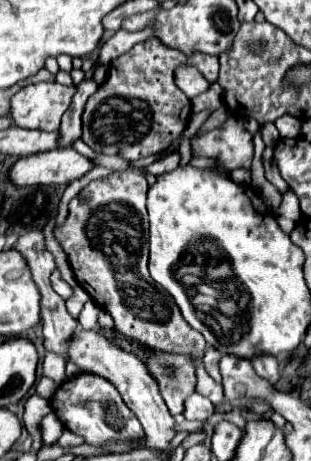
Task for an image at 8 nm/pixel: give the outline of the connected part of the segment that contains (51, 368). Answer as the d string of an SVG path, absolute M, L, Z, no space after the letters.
M46 351L46 359L44 359L44 375L54 379L58 385L62 381L66 381L66 375L64 375L64 367L66 367L66 361L60 357L60 355L54 355L50 351Z

